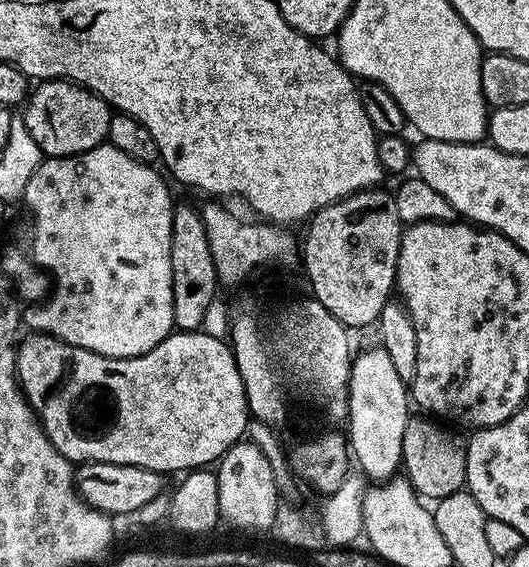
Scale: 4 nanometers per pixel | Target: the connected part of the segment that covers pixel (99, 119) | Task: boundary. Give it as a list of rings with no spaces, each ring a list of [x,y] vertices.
[[[45,80],[31,89],[22,119],[26,130],[32,132],[41,153],[49,156],[73,156],[85,148],[95,148],[105,139],[113,109],[102,97],[95,96],[89,88],[70,80]]]

